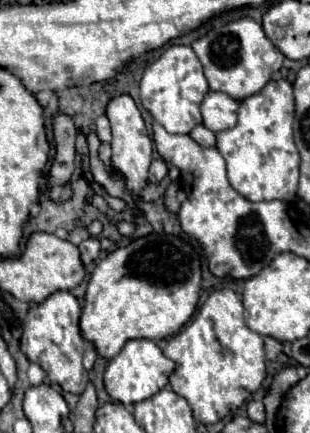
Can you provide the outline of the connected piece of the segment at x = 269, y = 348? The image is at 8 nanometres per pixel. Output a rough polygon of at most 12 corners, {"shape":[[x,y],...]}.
{"shape":[[263,336],[267,358],[275,360],[283,348],[281,342]]}

